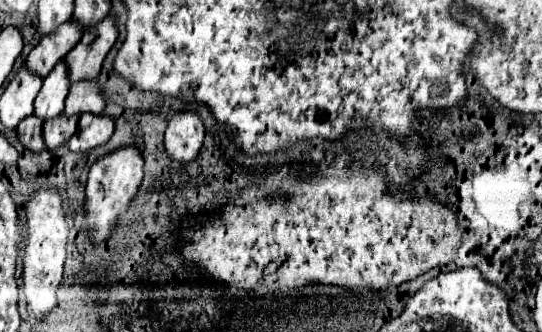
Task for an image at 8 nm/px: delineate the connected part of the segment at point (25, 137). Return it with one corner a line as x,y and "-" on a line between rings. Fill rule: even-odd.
32,115
32,117
26,117
26,119
18,125
16,133
18,133
18,139
22,141
22,145
24,145
26,149
30,149
32,153
44,151
42,121
40,121
38,117
34,117
34,115

